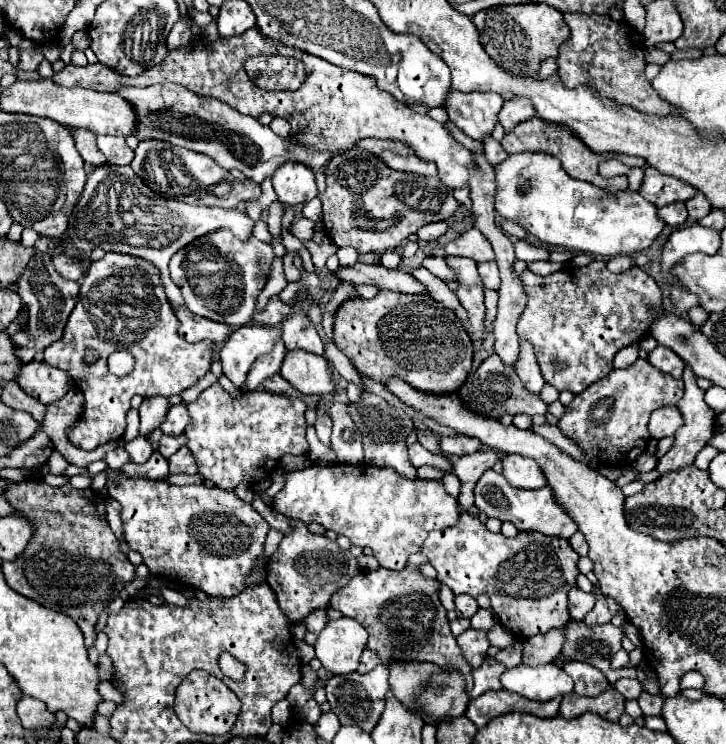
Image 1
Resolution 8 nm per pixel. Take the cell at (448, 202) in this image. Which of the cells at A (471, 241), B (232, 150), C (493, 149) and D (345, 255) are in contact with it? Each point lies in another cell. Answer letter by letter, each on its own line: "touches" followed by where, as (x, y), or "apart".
A: apart
B: touches (329, 159)
C: apart
D: touches (352, 247)

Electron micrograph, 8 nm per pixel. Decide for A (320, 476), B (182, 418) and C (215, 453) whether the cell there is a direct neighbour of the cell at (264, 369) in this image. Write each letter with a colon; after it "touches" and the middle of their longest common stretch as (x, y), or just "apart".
A: apart
B: apart
C: touches (251, 390)

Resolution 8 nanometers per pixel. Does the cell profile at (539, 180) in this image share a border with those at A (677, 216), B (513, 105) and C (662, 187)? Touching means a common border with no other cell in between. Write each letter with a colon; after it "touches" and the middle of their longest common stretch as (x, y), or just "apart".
A: touches (661, 218)
B: apart
C: touches (647, 199)

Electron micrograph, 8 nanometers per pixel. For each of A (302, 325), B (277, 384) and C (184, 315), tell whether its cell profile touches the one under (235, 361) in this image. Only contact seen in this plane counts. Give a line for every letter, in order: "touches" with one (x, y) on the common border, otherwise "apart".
A: touches (280, 332)
B: apart
C: touches (227, 337)

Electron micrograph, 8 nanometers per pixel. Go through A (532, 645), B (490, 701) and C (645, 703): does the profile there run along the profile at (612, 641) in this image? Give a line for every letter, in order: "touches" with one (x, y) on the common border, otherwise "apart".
A: touches (563, 643)
B: apart
C: apart

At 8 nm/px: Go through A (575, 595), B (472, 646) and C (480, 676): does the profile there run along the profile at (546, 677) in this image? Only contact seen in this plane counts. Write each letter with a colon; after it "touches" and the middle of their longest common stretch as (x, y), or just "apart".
A: apart
B: apart
C: touches (500, 678)

